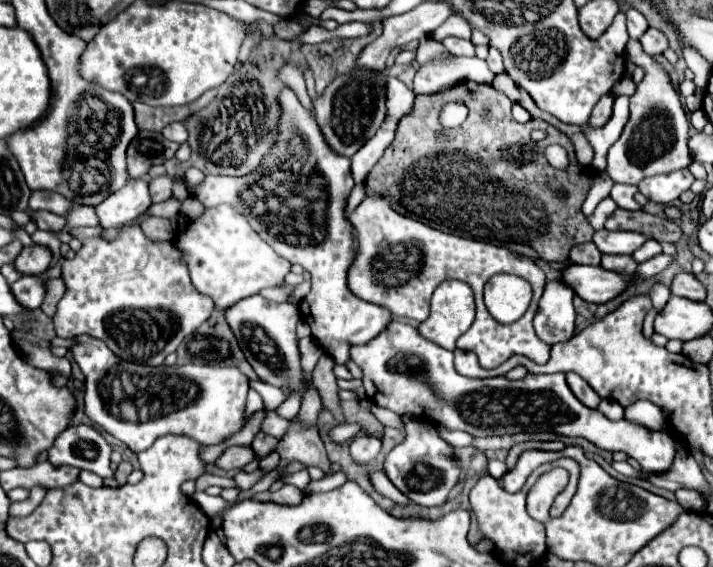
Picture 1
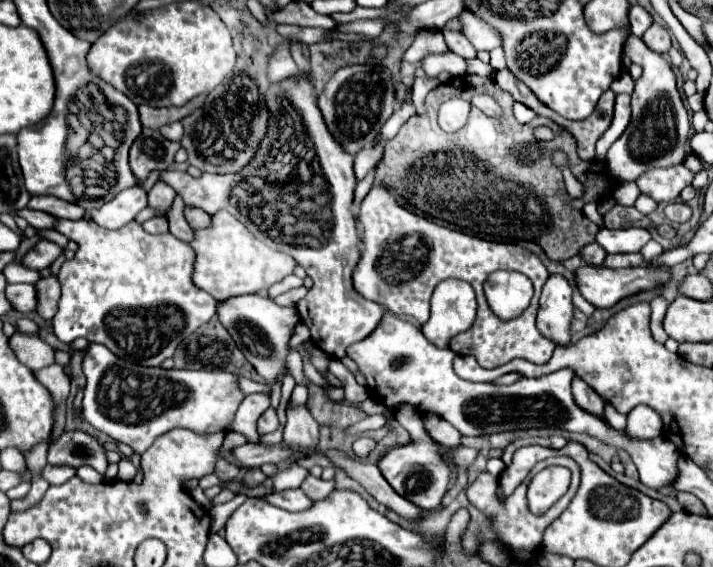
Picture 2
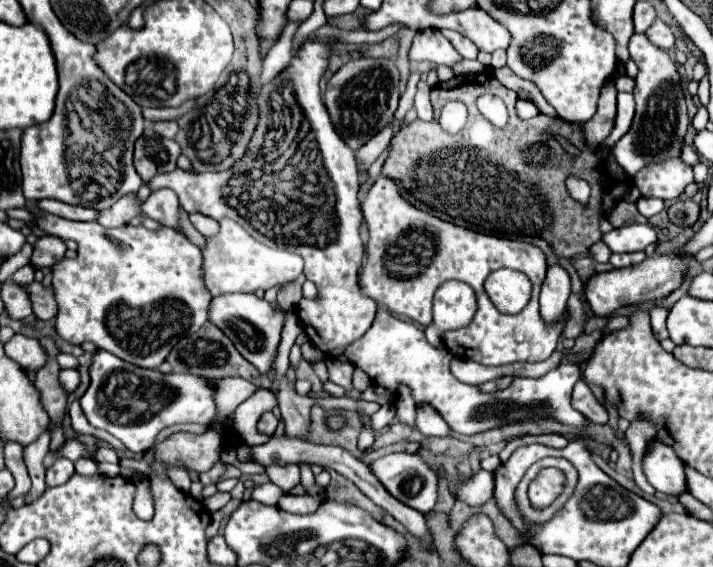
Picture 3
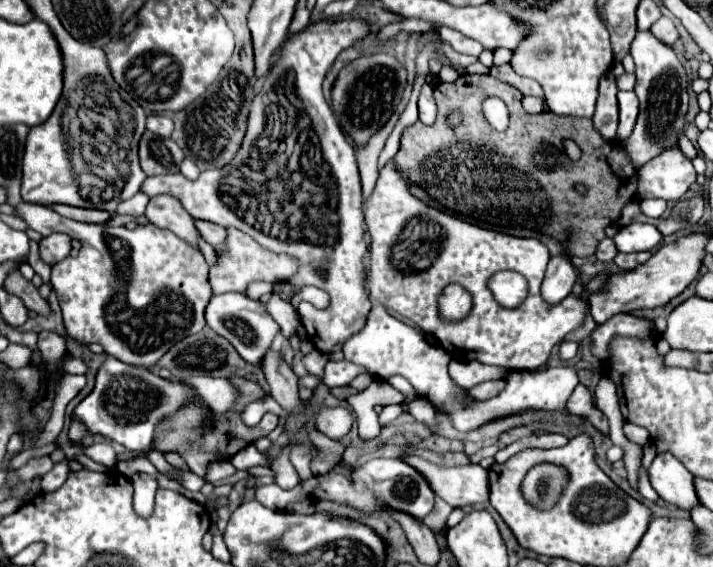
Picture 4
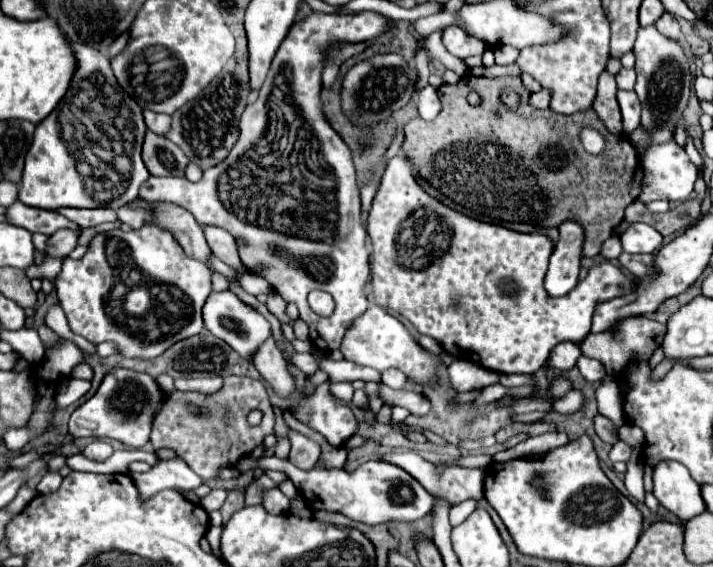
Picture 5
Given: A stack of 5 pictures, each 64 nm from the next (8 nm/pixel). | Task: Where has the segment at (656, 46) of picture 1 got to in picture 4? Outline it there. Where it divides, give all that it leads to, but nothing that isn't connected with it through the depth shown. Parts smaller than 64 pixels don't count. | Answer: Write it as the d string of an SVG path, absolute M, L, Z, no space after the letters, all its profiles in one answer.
M666 16L658 18L658 22L652 24L650 32L652 32L660 42L664 42L664 44L668 44L668 46L672 46L672 44L678 40L678 32L676 32L672 20L666 18Z

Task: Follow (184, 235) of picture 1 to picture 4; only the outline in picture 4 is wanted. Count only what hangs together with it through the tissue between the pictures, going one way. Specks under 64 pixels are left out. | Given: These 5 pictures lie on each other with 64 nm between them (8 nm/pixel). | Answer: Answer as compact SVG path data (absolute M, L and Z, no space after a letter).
M226 228L226 240L224 240L224 250L216 252L218 262L210 266L210 286L214 294L224 294L224 292L246 292L246 288L252 282L268 282L268 284L278 284L284 282L292 276L298 274L300 262L298 258L290 254L276 254L266 250L264 246L258 246L252 242L248 234L244 234L238 228Z

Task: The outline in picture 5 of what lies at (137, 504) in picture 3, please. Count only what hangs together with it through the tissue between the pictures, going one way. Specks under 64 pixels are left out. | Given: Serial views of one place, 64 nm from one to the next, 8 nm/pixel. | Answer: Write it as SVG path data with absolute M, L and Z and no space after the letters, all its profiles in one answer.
M182 458L160 460L158 466L150 468L144 474L130 474L138 494L142 500L150 500L156 492L164 486L168 488L182 488L182 490L196 490L204 481L186 466Z

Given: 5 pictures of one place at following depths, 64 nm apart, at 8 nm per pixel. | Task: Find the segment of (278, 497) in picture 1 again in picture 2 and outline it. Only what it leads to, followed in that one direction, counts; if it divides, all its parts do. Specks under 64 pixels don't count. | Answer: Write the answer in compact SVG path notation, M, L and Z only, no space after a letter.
M298 488L298 490L284 490L284 492L272 492L271 495L263 497L268 504L272 506L278 506L278 508L284 508L284 510L292 510L292 512L298 512L298 510L304 510L312 504L312 500Z

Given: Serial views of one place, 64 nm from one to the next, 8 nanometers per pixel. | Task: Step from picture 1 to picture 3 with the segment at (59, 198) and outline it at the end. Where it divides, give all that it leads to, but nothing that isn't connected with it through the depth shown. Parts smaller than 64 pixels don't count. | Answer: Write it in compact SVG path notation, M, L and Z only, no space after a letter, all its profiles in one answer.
M38 200L36 206L48 214L56 214L60 218L68 218L68 220L96 220L96 210L88 210L82 206L72 206L72 204L64 204L60 200Z

